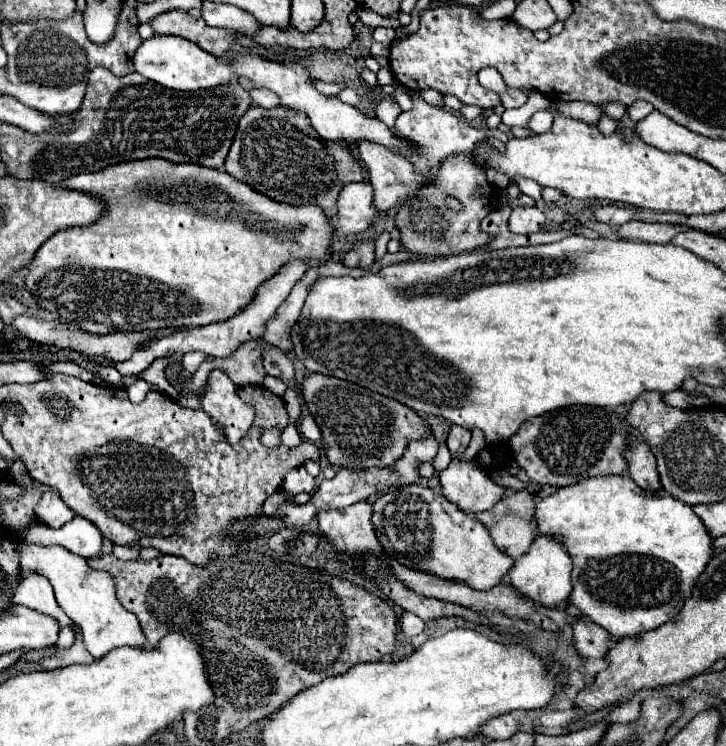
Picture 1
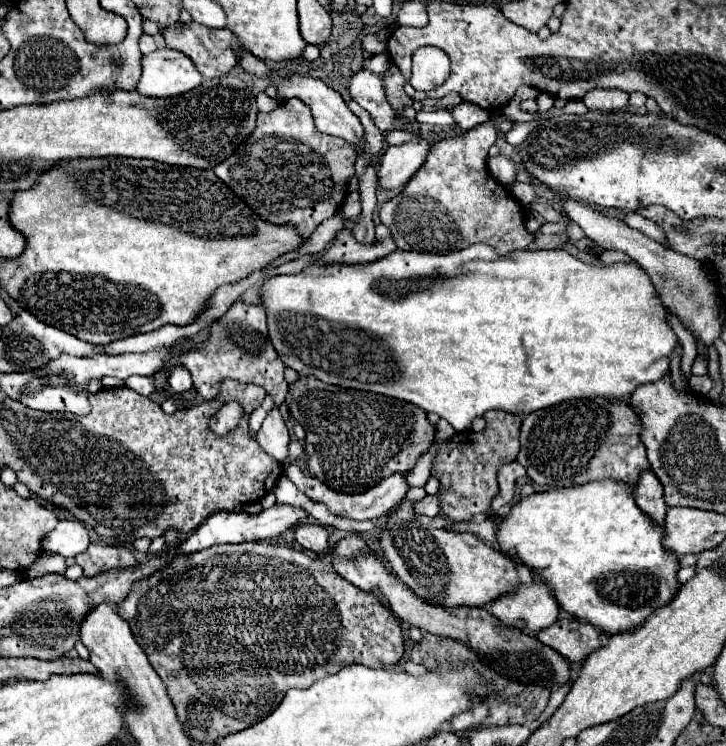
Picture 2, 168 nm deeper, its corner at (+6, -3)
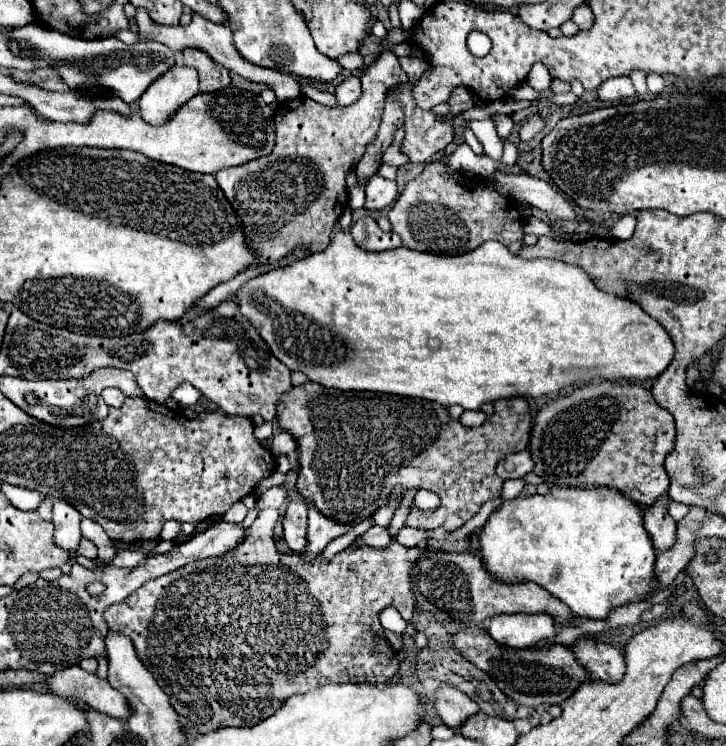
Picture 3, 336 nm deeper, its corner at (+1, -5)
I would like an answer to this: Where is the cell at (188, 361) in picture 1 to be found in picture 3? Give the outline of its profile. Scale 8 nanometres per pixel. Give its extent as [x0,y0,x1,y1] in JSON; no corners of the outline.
[172,383,200,407]

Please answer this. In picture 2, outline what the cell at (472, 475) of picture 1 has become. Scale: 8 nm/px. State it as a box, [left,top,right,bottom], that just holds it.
[415,495,439,517]

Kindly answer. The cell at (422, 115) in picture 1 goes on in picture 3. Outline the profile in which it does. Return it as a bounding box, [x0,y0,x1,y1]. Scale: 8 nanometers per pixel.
[366,175,398,211]

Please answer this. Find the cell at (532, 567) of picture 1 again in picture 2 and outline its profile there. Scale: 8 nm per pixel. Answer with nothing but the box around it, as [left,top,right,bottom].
[491,579,559,633]

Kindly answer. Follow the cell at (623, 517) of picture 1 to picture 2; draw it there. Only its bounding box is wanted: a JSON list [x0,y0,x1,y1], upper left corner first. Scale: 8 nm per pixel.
[497,479,679,635]

